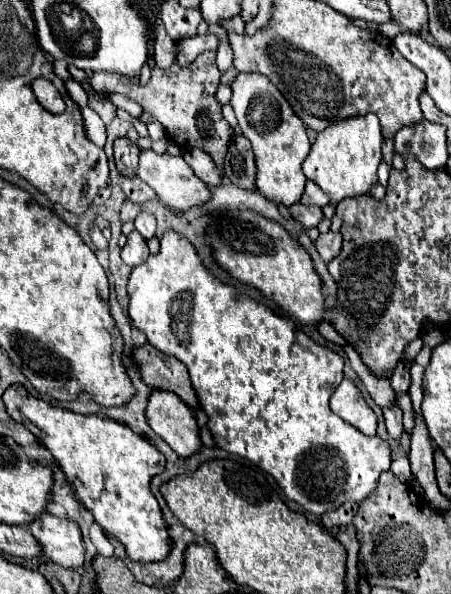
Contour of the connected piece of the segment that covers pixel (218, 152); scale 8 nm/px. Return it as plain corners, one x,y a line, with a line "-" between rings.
202,52
196,56
196,60
180,68
178,62
168,70
162,70
158,66
152,68
152,76
148,84
140,84
138,78
126,78
116,72
104,72
98,70
92,74
90,84
96,92
102,94
124,94
144,106
148,114
152,114
164,128
172,142
176,142
180,148
200,148
212,156
218,168
222,168
222,158
226,154
226,146
230,140
230,126
220,114
220,102
216,100
216,88
220,84
220,70
216,66
216,52

